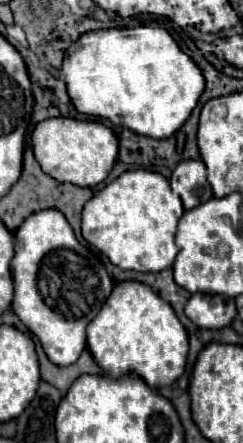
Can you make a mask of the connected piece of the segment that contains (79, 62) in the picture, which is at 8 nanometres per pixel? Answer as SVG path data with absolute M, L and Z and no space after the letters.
M136 26L82 34L66 52L64 82L80 114L104 118L148 138L170 138L192 114L204 92L204 76L164 28Z

